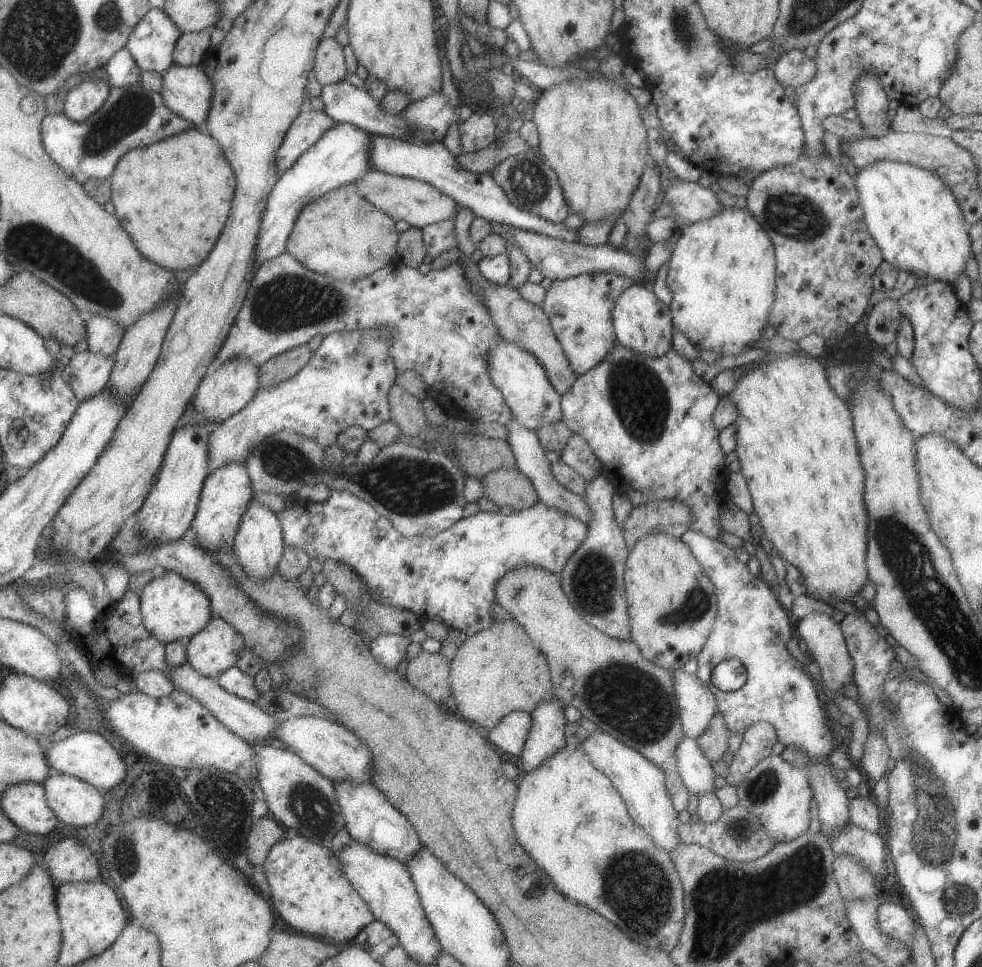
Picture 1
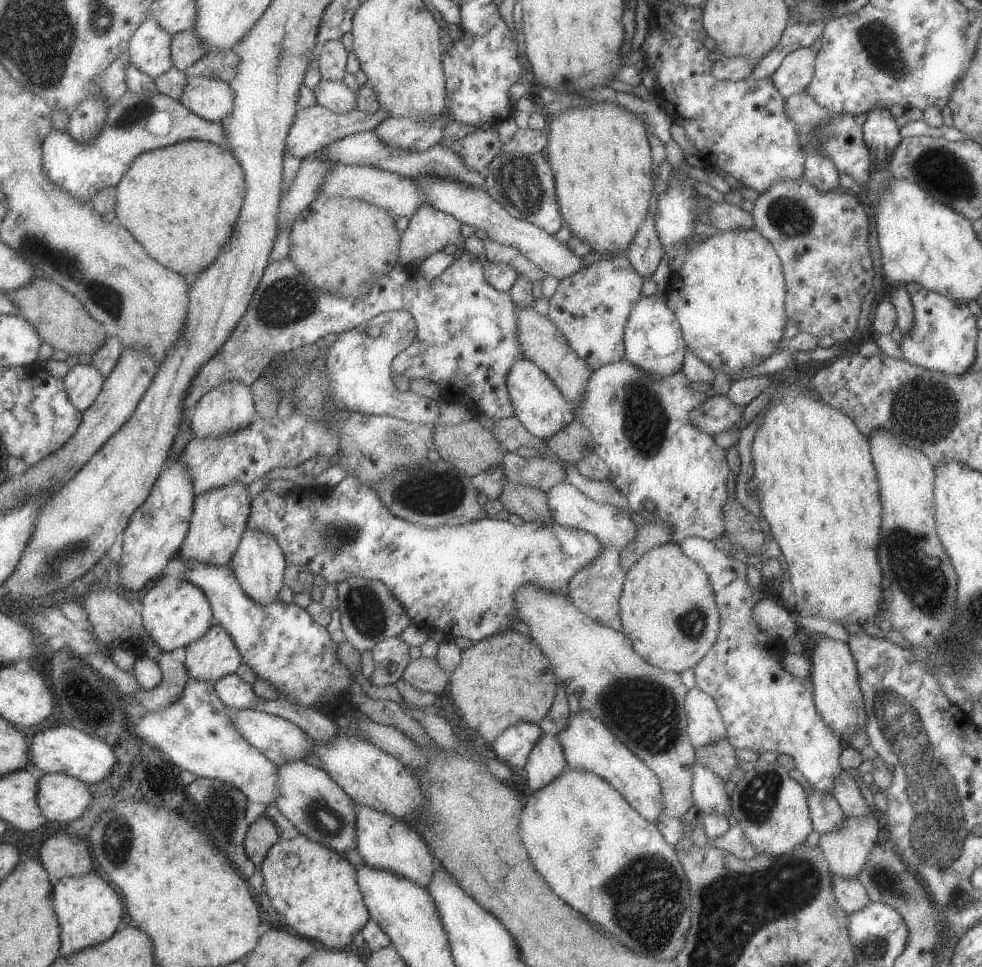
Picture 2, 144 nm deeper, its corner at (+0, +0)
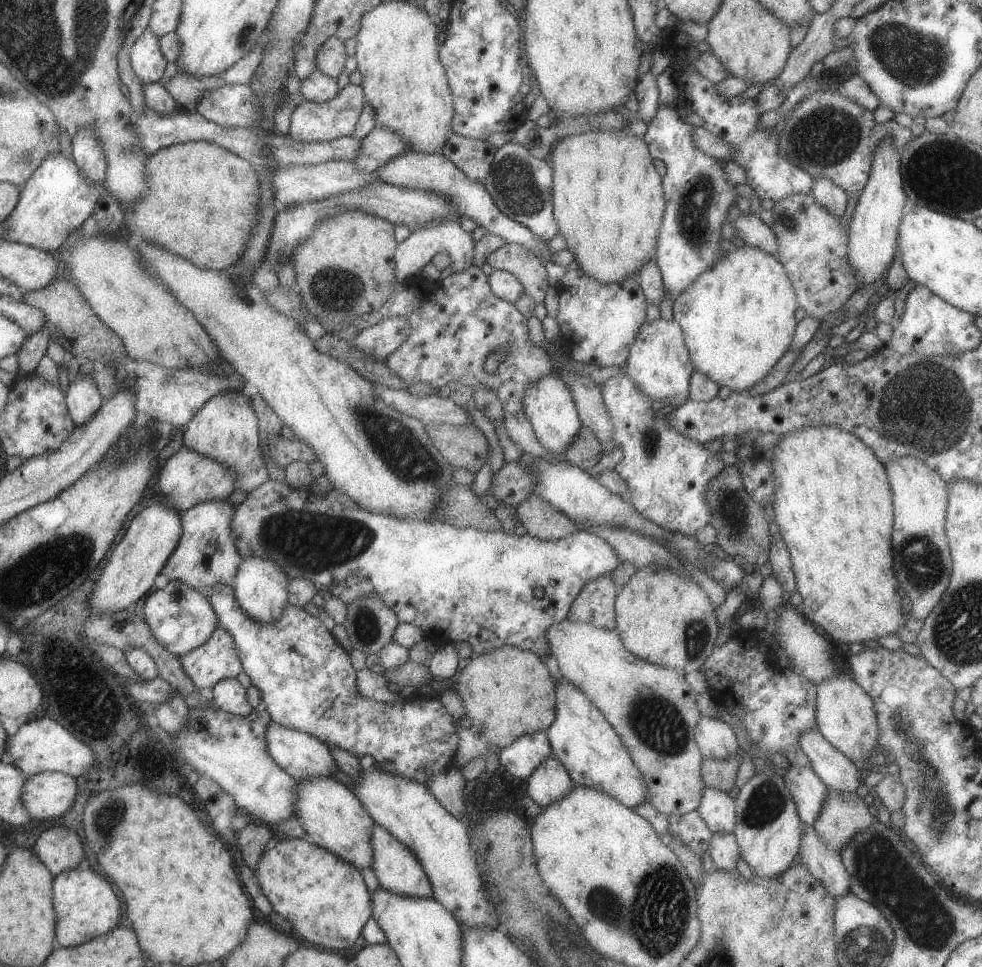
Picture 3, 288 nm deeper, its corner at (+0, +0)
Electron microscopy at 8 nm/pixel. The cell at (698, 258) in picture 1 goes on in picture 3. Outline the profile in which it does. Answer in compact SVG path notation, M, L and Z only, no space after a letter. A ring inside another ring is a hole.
M735 242L735 250L723 252L723 256L709 270L701 272L693 284L689 284L671 302L673 318L683 330L693 368L715 380L719 388L727 386L731 392L749 392L757 382L761 382L791 348L791 340L797 328L793 318L795 308L799 308L797 296L785 268L773 254L745 246L741 242Z

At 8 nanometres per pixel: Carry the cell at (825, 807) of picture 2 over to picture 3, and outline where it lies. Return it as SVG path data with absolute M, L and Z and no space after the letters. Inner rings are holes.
M789 766L785 782L787 790L793 796L801 822L805 824L805 828L815 828L815 820L823 808L829 790L823 786L823 782L817 778L817 774L811 768Z

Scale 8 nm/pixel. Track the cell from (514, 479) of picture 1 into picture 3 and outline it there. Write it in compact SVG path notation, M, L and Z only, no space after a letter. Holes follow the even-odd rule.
M537 494L527 496L519 506L515 506L515 510L517 510L515 516L525 526L525 532L535 536L535 538L541 538L541 540L561 540L561 538L565 538L565 536L569 536L569 534L579 530L579 526L567 514L563 514L561 510L555 510L549 502L545 502Z

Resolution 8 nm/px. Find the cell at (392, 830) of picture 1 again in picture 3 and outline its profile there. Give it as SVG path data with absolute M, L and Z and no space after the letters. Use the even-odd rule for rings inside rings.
M373 824L373 830L369 834L369 842L371 842L371 852L373 852L371 870L375 872L381 888L395 892L399 896L409 896L409 898L431 898L433 896L431 880L427 878L425 870L421 868L421 862L417 860L417 856L405 844L401 844L395 836L391 836L379 824Z

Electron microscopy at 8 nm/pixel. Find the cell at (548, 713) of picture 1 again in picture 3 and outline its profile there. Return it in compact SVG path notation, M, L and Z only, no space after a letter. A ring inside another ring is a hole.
M551 754L527 778L527 786L525 786L527 792L525 794L539 808L545 808L551 802L565 798L573 790L573 786L575 786L575 782L569 778L565 766Z

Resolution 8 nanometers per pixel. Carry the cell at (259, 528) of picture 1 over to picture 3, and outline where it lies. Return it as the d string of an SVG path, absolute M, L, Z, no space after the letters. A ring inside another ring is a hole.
M247 554L241 556L241 564L237 564L235 576L233 576L233 592L235 600L241 606L241 610L251 616L257 622L273 622L281 614L283 606L287 602L287 582L289 576L281 570L281 566L273 558L261 558L257 554Z

